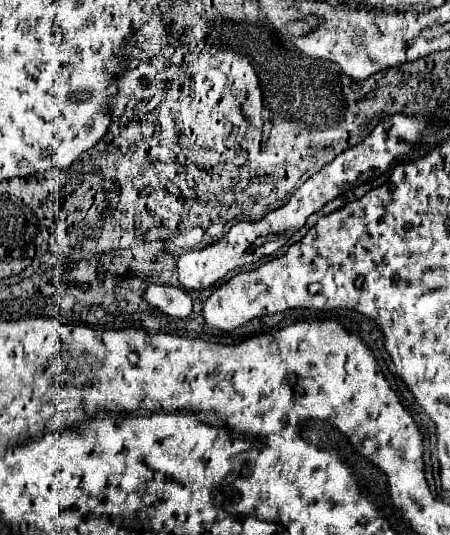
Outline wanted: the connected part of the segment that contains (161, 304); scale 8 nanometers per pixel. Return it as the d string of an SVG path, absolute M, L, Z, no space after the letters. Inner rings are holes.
M148 285L144 299L170 317L188 317L192 313L192 297L182 287L174 285Z

